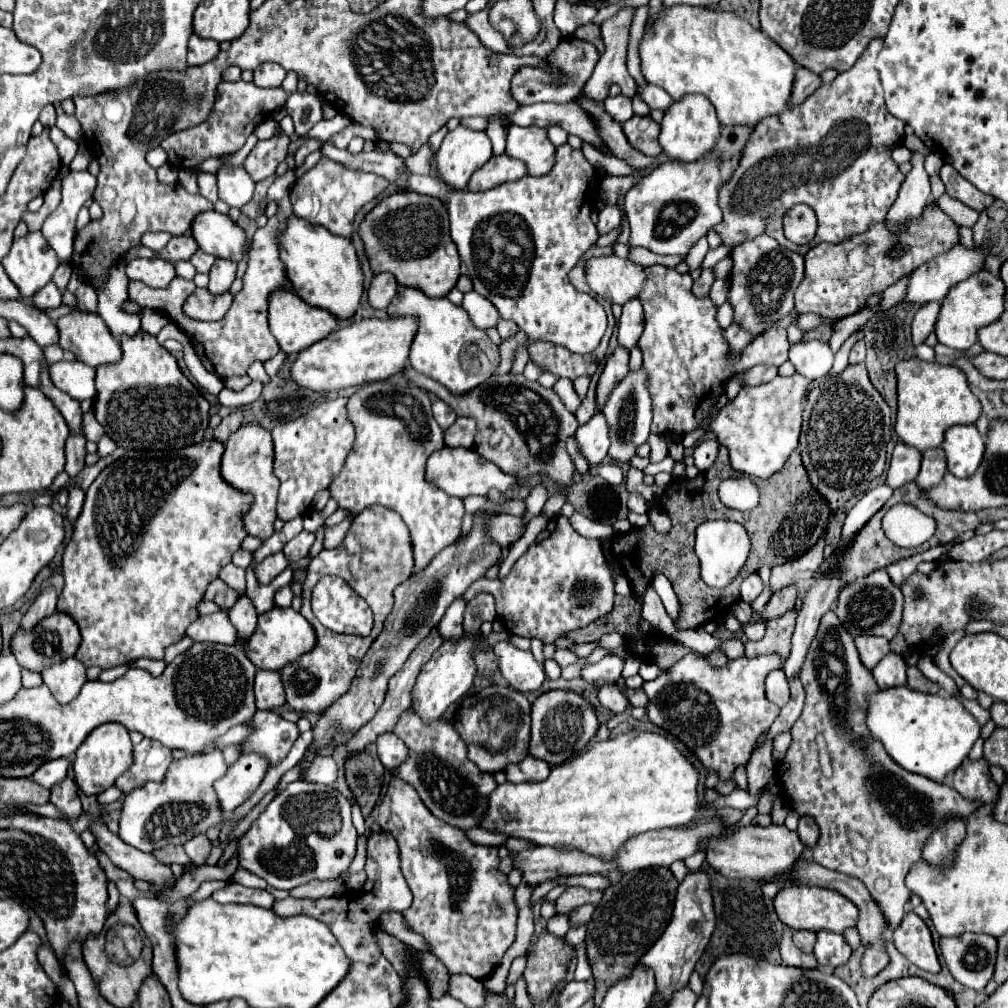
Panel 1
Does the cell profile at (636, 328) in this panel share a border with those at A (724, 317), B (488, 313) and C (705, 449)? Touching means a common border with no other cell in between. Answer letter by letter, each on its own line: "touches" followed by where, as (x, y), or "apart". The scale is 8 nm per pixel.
A: apart
B: apart
C: apart

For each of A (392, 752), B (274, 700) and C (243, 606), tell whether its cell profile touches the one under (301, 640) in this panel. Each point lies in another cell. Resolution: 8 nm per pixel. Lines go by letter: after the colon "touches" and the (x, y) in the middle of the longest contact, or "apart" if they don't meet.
A: apart
B: touches (267, 669)
C: touches (254, 630)

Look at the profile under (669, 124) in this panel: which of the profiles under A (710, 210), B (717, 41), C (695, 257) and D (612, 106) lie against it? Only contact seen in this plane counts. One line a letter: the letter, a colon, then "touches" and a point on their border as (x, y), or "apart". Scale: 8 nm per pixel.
A: touches (690, 161)
B: touches (707, 99)
C: apart
D: apart

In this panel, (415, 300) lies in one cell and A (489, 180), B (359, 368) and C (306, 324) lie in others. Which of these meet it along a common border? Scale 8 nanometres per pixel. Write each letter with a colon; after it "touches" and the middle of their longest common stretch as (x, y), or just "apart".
A: apart
B: touches (415, 332)
C: apart

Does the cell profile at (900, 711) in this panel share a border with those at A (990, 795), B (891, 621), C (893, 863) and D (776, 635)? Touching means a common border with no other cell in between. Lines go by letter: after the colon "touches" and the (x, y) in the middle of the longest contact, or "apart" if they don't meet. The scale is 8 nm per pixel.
A: touches (960, 765)
B: apart
C: touches (887, 752)
D: apart

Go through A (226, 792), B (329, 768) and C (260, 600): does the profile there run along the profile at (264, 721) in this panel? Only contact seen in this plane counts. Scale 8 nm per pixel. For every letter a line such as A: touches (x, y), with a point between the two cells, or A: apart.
A: touches (260, 754)
B: apart
C: apart

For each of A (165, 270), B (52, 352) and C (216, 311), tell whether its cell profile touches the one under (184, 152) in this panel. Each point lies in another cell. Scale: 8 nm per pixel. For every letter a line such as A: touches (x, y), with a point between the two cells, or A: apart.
A: apart
B: apart
C: apart

